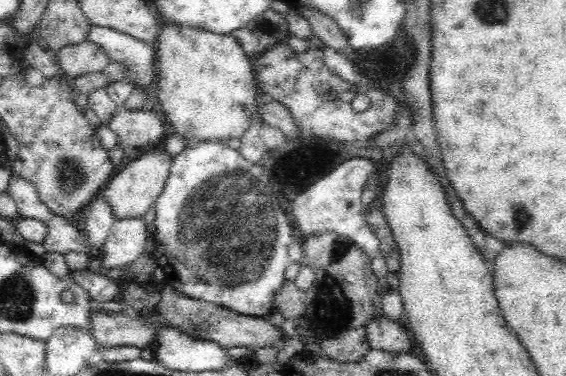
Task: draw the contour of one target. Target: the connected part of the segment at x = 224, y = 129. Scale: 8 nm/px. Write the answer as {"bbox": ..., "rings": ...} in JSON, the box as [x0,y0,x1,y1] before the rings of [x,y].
{"bbox":[154,23,258,144],"rings":[[[161,23],[159,37],[154,42],[156,49],[156,66],[158,66],[157,88],[155,96],[161,103],[167,123],[173,130],[184,134],[187,144],[195,144],[199,140],[221,140],[239,138],[247,126],[255,109],[258,86],[252,66],[252,58],[248,57],[233,37],[233,34],[219,34],[191,25],[175,25]]]}

